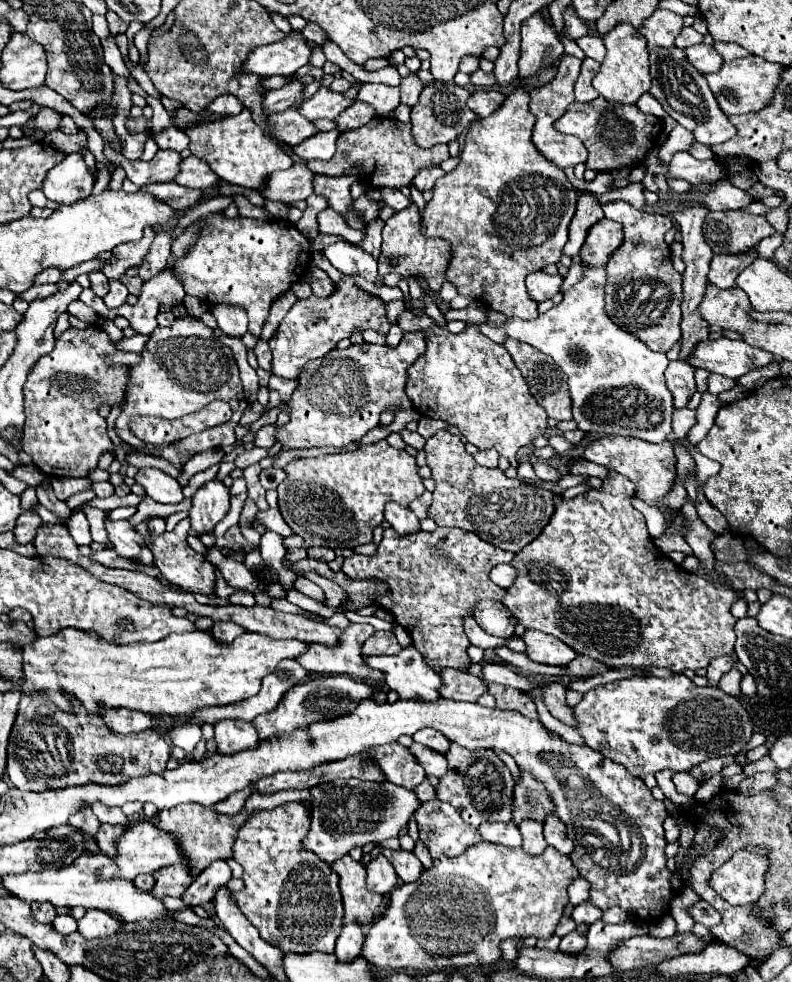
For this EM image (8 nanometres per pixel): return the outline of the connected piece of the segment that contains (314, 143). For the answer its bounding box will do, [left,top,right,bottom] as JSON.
[293,130,339,160]

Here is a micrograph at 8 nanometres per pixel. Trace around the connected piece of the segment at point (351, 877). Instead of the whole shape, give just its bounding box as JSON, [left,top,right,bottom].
[333,856,383,924]

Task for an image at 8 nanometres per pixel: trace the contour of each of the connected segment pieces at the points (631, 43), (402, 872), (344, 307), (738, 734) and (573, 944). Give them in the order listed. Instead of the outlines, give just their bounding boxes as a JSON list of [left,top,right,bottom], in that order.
[[593,22,651,104],[383,850,423,884],[269,276,391,378],[573,674,753,776],[559,930,587,954]]

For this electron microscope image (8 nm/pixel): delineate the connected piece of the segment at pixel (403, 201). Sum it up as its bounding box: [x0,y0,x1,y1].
[381,188,413,210]

